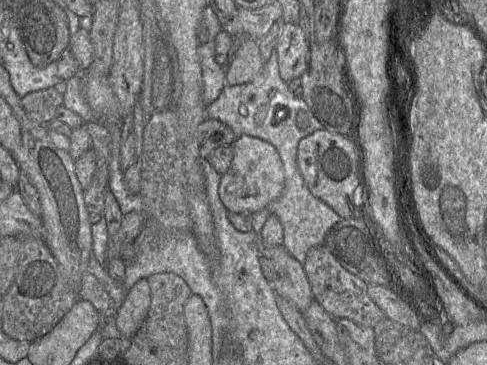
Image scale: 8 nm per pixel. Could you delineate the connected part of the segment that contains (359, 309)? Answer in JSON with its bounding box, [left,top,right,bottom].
[303,245,386,328]

